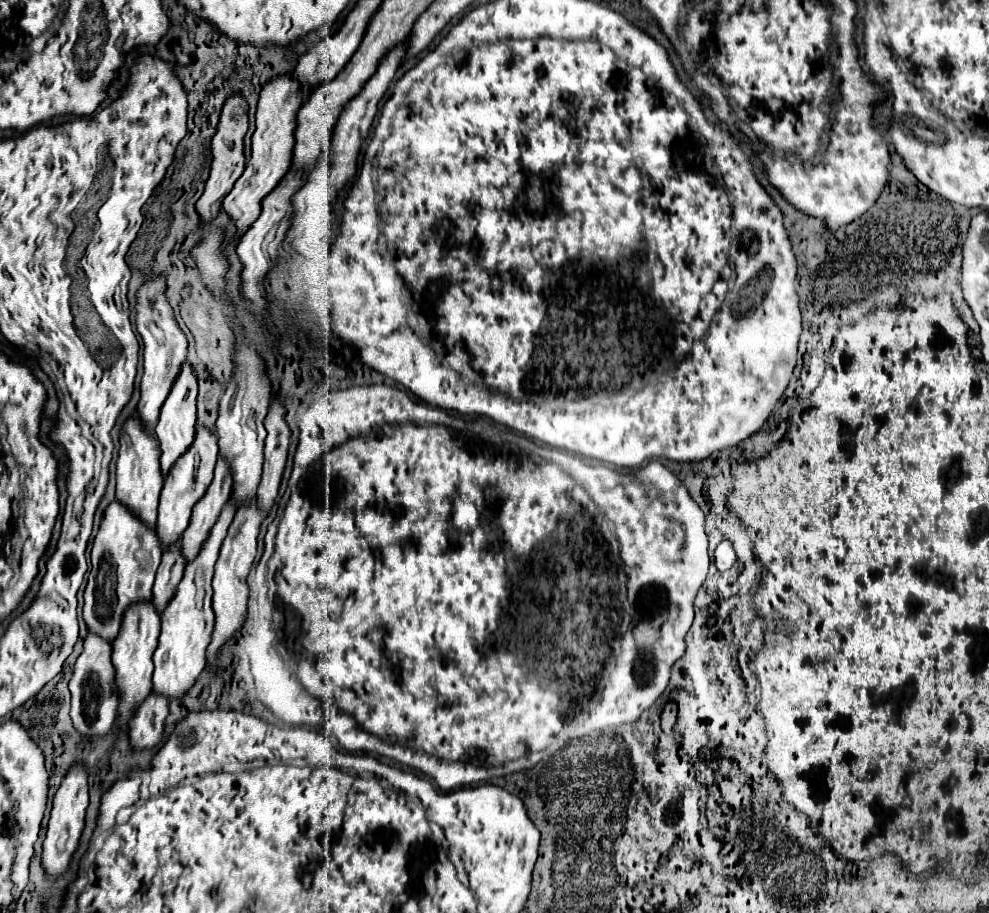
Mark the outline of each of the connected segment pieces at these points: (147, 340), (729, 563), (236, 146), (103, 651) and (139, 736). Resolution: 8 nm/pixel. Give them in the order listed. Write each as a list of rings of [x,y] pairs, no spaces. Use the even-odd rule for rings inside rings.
[[[158,274],[158,276],[150,278],[146,284],[142,284],[136,292],[136,328],[144,342],[144,376],[142,376],[142,384],[140,384],[142,398],[138,402],[136,412],[148,428],[158,422],[160,406],[164,404],[166,396],[170,394],[172,382],[176,380],[180,366],[186,360],[186,348],[188,348],[186,334],[180,330],[180,326],[174,320],[174,312],[166,298],[166,290],[168,290],[166,276]]]
[[[722,540],[722,542],[718,544],[718,548],[716,548],[716,552],[714,552],[714,560],[716,560],[716,568],[718,568],[720,572],[726,572],[726,570],[730,570],[730,568],[734,566],[736,554],[734,554],[734,550],[732,550],[732,546],[730,546],[728,540]]]
[[[234,92],[234,94],[230,94],[226,98],[226,102],[222,106],[218,130],[216,130],[216,136],[212,138],[210,176],[206,180],[204,194],[196,202],[196,210],[202,216],[204,222],[210,222],[218,214],[222,198],[232,190],[234,182],[244,172],[244,136],[246,136],[246,132],[248,132],[248,102],[246,102],[246,98],[240,92]]]
[[[90,632],[84,640],[84,652],[74,664],[74,676],[70,680],[70,692],[72,692],[72,722],[78,732],[86,736],[102,736],[106,734],[114,722],[118,720],[118,684],[116,684],[116,672],[112,664],[112,642]]]
[[[150,692],[130,716],[130,742],[134,748],[152,748],[160,742],[164,718],[168,714],[168,698],[160,692]]]

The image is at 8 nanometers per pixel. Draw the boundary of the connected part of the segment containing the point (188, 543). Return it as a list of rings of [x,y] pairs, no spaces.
[[[220,456],[216,462],[214,480],[208,486],[206,494],[198,500],[198,504],[194,504],[190,526],[182,534],[182,554],[186,556],[186,560],[192,560],[198,554],[202,540],[206,540],[210,528],[214,526],[214,520],[218,518],[224,502],[230,496],[232,484],[234,478],[230,472],[230,464],[226,464],[226,458]]]

